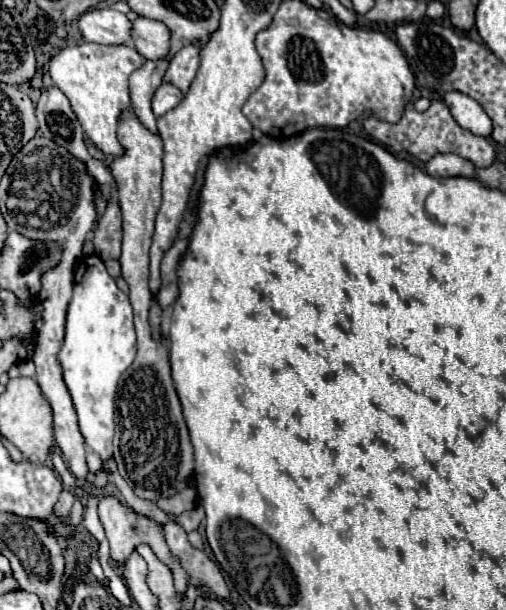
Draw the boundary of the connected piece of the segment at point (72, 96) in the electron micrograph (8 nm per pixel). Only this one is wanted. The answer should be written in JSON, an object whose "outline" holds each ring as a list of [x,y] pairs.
{"outline":[[[78,43],[60,49],[50,59],[50,77],[58,85],[76,113],[86,137],[104,153],[122,155],[122,147],[116,139],[116,123],[124,109],[130,107],[128,77],[144,63],[144,57],[130,45],[98,45]]]}

